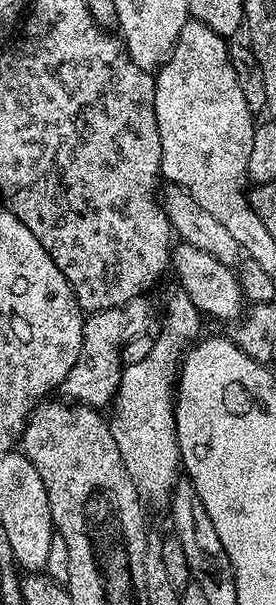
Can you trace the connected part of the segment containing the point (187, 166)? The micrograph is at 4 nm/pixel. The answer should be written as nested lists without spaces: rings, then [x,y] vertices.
[[[190,19],[183,25],[171,57],[159,68],[155,78],[155,121],[159,125],[162,176],[168,182],[187,189],[187,193],[191,193],[191,197],[211,213],[211,217],[224,223],[232,222],[240,207],[249,204],[245,183],[249,179],[247,161],[251,161],[255,113],[239,89],[239,77],[235,77],[235,65],[231,65],[226,36]]]

